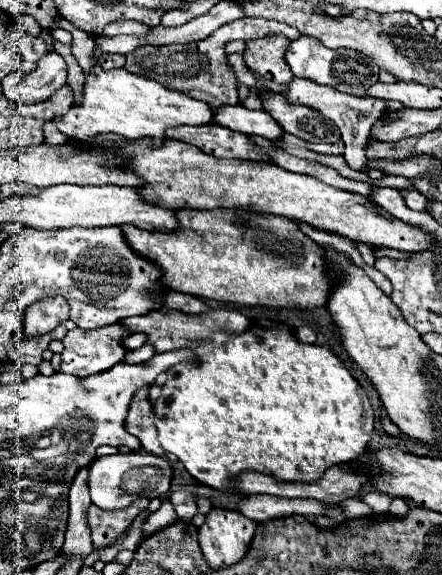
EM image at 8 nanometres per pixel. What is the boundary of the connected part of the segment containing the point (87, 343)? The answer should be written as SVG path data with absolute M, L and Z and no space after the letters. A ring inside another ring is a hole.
M122 322L104 326L104 328L96 328L96 330L82 330L82 328L68 330L68 334L62 338L62 344L64 344L62 372L78 376L78 378L86 378L86 376L110 370L110 366L124 362L128 348L122 342L128 336L130 334L126 334L126 326L122 326Z

